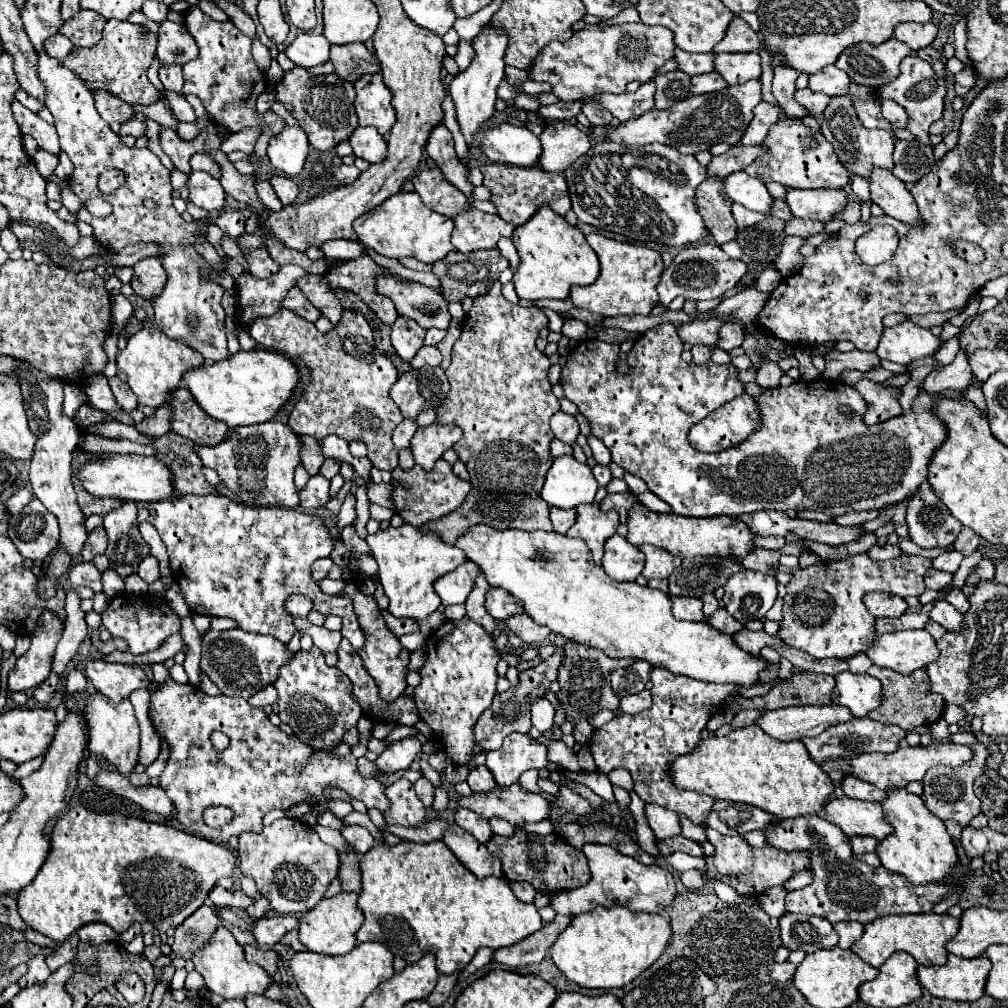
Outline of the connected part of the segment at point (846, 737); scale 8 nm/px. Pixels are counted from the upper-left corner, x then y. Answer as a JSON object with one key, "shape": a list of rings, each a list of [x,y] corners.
{"shape":[[[869,717],[863,719],[851,719],[845,723],[837,723],[831,725],[829,729],[825,729],[819,737],[805,737],[803,743],[811,755],[811,759],[815,763],[821,763],[825,759],[837,759],[837,757],[853,757],[853,753],[893,753],[899,747],[899,741],[905,737],[907,733],[897,727],[897,725],[887,725],[887,723],[879,723],[873,721]]]}

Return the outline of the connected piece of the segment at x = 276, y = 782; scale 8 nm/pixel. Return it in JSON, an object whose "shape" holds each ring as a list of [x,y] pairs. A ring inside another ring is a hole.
{"shape":[[[167,677],[167,681],[157,685],[151,693],[149,719],[157,735],[169,745],[169,759],[163,775],[159,777],[159,787],[163,787],[167,797],[173,801],[173,809],[175,809],[173,817],[191,835],[199,835],[207,841],[221,845],[221,843],[227,843],[229,837],[241,835],[245,831],[261,833],[261,819],[273,809],[287,811],[297,803],[309,803],[309,805],[329,803],[331,799],[325,797],[327,787],[331,789],[337,787],[347,791],[353,799],[363,801],[367,809],[379,809],[381,813],[389,809],[389,797],[385,795],[387,785],[375,777],[363,777],[357,771],[357,759],[351,753],[345,757],[339,757],[329,751],[313,749],[307,743],[299,741],[295,735],[285,735],[283,731],[279,731],[279,727],[271,725],[263,709],[251,707],[247,701],[243,701],[243,697],[223,697],[223,695],[209,697],[195,685],[181,685],[173,681],[173,677]],[[213,729],[223,731],[231,739],[229,747],[221,753],[217,753],[209,741],[209,735]],[[211,805],[225,805],[231,811],[235,811],[233,821],[221,829],[205,827],[203,809]]]}

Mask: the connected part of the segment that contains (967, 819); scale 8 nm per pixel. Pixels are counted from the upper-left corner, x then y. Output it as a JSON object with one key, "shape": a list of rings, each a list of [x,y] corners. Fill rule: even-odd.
{"shape":[[[979,743],[975,749],[973,749],[975,757],[971,761],[971,765],[963,765],[959,769],[951,769],[951,767],[935,767],[935,769],[929,769],[923,777],[923,799],[929,807],[929,811],[933,811],[941,821],[955,821],[959,823],[961,827],[967,827],[971,823],[971,819],[975,815],[981,813],[981,801],[977,799],[977,795],[973,793],[973,781],[977,775],[983,773],[983,767],[985,767],[985,759],[989,755],[987,747],[983,743]]]}

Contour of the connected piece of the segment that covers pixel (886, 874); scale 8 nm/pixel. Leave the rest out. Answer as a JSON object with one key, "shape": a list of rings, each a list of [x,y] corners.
{"shape":[[[803,815],[797,819],[777,819],[771,821],[771,825],[765,827],[767,843],[771,843],[777,849],[783,851],[811,851],[811,873],[815,875],[815,881],[799,891],[791,891],[787,895],[787,911],[791,913],[803,913],[803,915],[821,915],[831,923],[839,921],[859,921],[863,925],[885,917],[885,915],[907,915],[907,913],[929,913],[933,905],[945,897],[955,883],[927,883],[927,885],[913,885],[911,881],[903,879],[901,875],[887,871],[885,867],[869,867],[861,861],[857,861],[851,853],[849,837],[843,837],[843,831],[829,821],[825,821],[821,815]]]}

